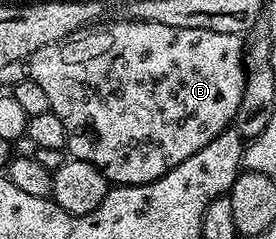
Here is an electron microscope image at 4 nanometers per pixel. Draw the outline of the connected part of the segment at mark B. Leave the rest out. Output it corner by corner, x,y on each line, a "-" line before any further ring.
115,19
97,22
77,32
72,32
64,40
50,42
34,50
32,56
28,57
26,61
27,75
34,82
38,82
38,86
42,86
46,98
50,98
52,112
58,114
58,118
62,118
68,135
66,152
71,159
90,162
90,166
97,168
109,182
116,186
149,184
158,178
162,178
170,170
174,170
174,166
186,162
186,158
190,158
190,154
198,154
198,150
202,150
202,146
214,142
214,138
218,138
218,134
225,132
235,121
236,111
242,102
242,94
244,93
246,44
240,36
222,34
214,30
194,30
193,28
178,30
174,26
162,26
162,22

